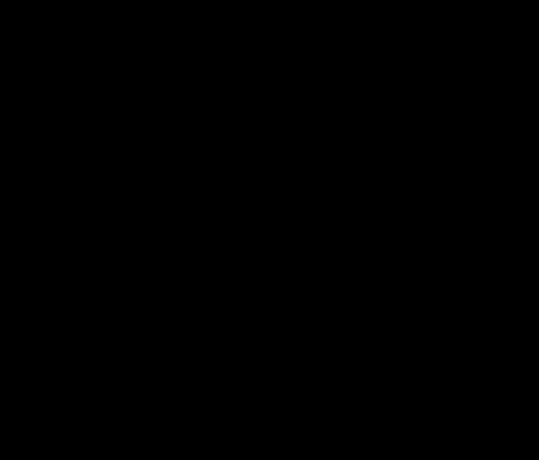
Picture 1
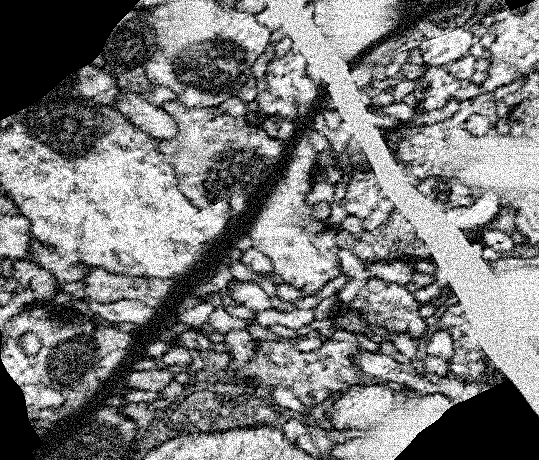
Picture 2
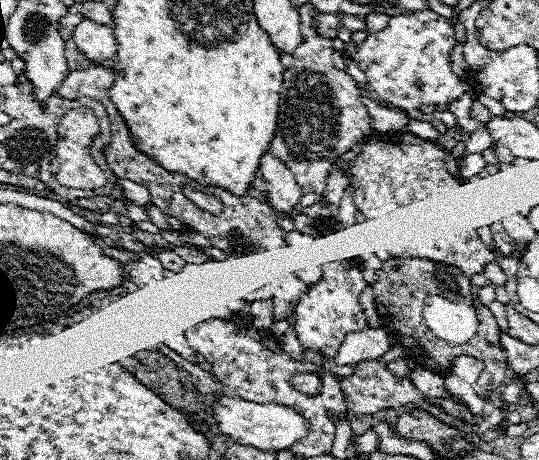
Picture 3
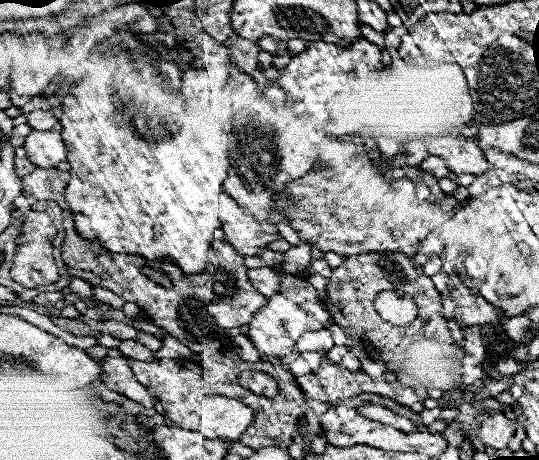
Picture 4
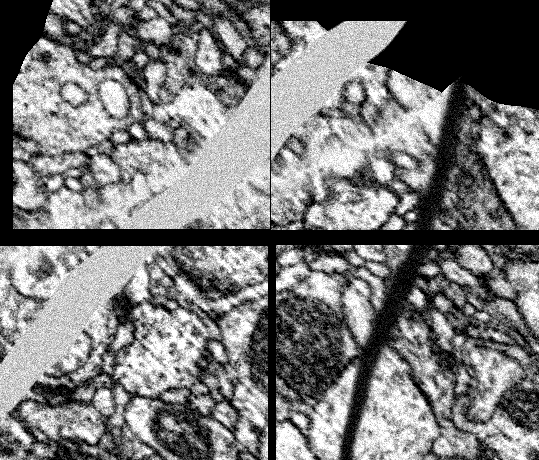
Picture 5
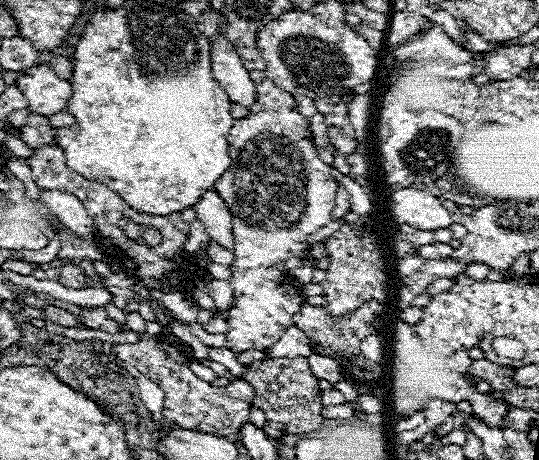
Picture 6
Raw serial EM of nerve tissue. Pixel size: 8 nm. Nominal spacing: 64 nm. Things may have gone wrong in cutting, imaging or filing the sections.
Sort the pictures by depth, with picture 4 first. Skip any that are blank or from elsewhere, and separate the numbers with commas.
4, 3, 5, 6, 2

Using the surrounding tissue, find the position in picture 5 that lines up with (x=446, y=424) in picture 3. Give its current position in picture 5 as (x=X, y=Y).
(x=249, y=15)

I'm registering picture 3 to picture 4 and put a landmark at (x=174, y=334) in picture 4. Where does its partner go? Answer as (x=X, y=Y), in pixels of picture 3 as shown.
(x=215, y=254)

